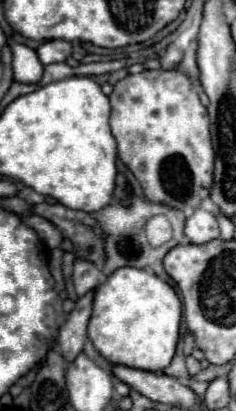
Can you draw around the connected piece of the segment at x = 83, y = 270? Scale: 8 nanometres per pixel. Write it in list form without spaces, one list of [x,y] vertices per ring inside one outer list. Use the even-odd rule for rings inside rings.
[[[87,259],[73,261],[73,285],[75,285],[75,291],[79,297],[97,287],[99,273],[101,273],[99,267],[95,263],[89,263]]]

